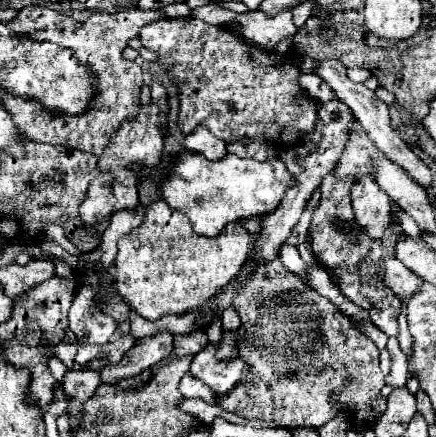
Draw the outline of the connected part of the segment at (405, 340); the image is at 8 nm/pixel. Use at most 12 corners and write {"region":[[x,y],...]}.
{"region":[[407,303],[398,317],[401,350],[411,354],[411,334],[407,323]]}

